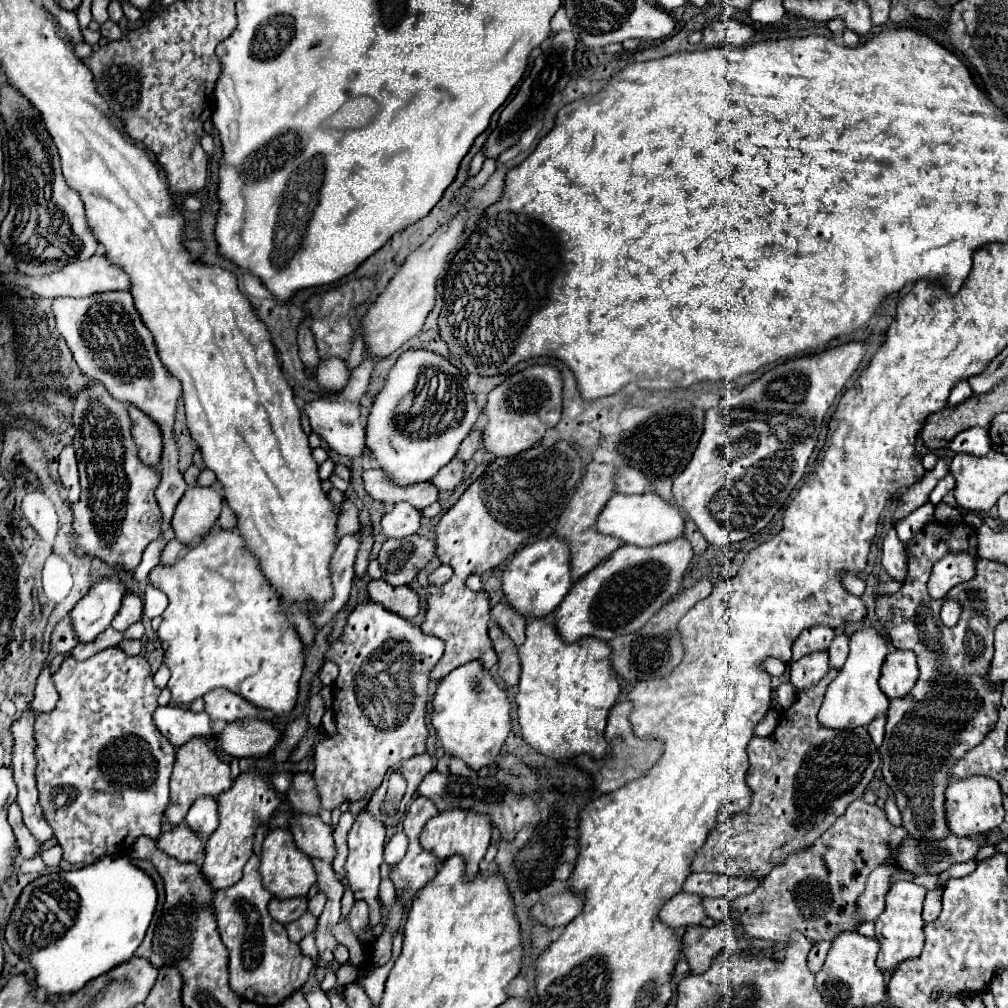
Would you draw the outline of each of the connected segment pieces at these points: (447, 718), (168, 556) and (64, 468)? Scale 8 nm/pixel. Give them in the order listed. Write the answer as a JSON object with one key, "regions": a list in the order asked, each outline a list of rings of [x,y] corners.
{"regions":[[[[468,662],[440,680],[432,698],[430,718],[442,750],[448,756],[464,760],[466,766],[476,772],[496,760],[506,736],[512,730],[508,696],[478,662]]],[[[174,538],[172,542],[166,544],[166,548],[164,548],[162,556],[160,556],[160,564],[162,564],[162,566],[170,566],[172,562],[176,562],[176,560],[180,558],[182,552],[184,552],[184,546]]],[[[66,446],[60,452],[60,480],[64,484],[64,488],[68,490],[68,500],[70,504],[74,504],[80,496],[80,484],[78,484],[78,464],[76,464],[76,456],[74,456],[74,448]]]]}

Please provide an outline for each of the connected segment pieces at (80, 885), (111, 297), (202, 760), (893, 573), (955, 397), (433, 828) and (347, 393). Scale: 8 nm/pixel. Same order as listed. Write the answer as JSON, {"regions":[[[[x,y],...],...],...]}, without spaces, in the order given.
{"regions":[[[[104,856],[98,862],[70,872],[52,872],[30,882],[12,908],[6,926],[6,942],[20,958],[28,960],[36,974],[36,984],[50,996],[74,994],[92,978],[128,962],[140,946],[156,908],[158,892],[148,874],[136,868],[128,856]]],[[[128,290],[124,292],[100,292],[84,298],[56,298],[52,302],[52,314],[56,328],[70,346],[74,360],[78,362],[84,376],[92,382],[100,382],[120,402],[128,402],[152,418],[164,440],[160,460],[160,484],[156,488],[156,500],[164,514],[164,524],[170,524],[172,514],[188,484],[178,470],[178,442],[174,438],[174,416],[176,402],[182,392],[180,382],[164,368],[158,358],[158,350],[150,330],[144,326],[134,298]]],[[[192,738],[176,750],[174,772],[170,776],[170,802],[168,802],[168,810],[164,814],[172,826],[178,826],[184,822],[184,818],[196,798],[202,798],[202,796],[216,798],[230,786],[232,786],[230,766],[216,756],[216,752],[212,748],[212,740]]],[[[894,528],[888,530],[888,534],[882,542],[881,563],[890,578],[894,578],[898,582],[902,582],[906,578],[906,572],[908,572],[906,550],[904,550],[904,544],[898,540]]],[[[958,382],[950,394],[950,400],[948,400],[948,408],[954,408],[956,404],[964,402],[966,398],[972,396],[972,388],[966,384],[966,382]]],[[[446,810],[428,820],[428,824],[424,826],[424,830],[420,834],[420,846],[440,860],[446,860],[454,854],[462,856],[466,860],[466,876],[464,878],[470,880],[472,876],[478,874],[478,864],[488,850],[490,834],[492,834],[492,824],[486,814],[476,814],[472,810]]],[[[364,352],[364,362],[356,370],[352,370],[350,384],[344,390],[340,390],[336,398],[320,398],[320,400],[312,400],[312,402],[304,404],[304,412],[310,420],[312,432],[316,432],[328,444],[328,448],[332,448],[334,452],[348,456],[348,458],[358,458],[366,452],[364,426],[360,422],[360,408],[358,406],[360,406],[362,396],[366,394],[368,380],[372,374],[372,366],[374,366],[374,358],[370,358]]]]}

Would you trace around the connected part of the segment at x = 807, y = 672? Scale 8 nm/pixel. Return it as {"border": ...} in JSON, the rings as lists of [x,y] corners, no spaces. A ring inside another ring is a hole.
{"border":[[[812,652],[790,662],[790,682],[796,690],[812,688],[828,672],[828,652]]]}

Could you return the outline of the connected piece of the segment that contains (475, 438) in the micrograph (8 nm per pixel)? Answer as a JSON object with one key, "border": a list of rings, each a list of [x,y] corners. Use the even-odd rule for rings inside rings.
{"border":[[[474,430],[472,434],[468,434],[468,438],[464,438],[464,442],[460,444],[460,450],[456,452],[456,458],[462,458],[464,462],[472,458],[472,454],[480,448],[482,444],[482,432]]]}

